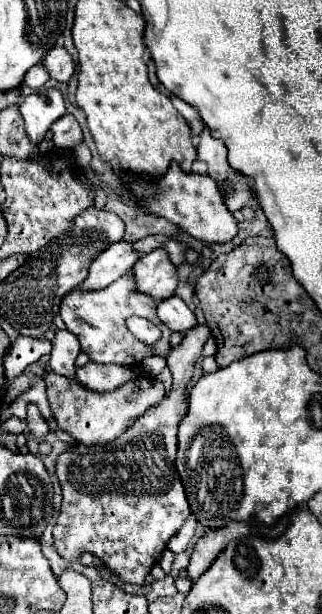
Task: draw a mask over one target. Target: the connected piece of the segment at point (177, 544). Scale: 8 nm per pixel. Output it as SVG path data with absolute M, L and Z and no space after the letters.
M191 516L185 524L183 524L183 528L169 540L169 544L167 544L167 548L171 550L171 552L175 552L175 554L179 554L179 552L185 552L187 548L189 548L189 544L191 544L191 538L193 538L193 534L195 534L195 526L197 526L197 520Z

